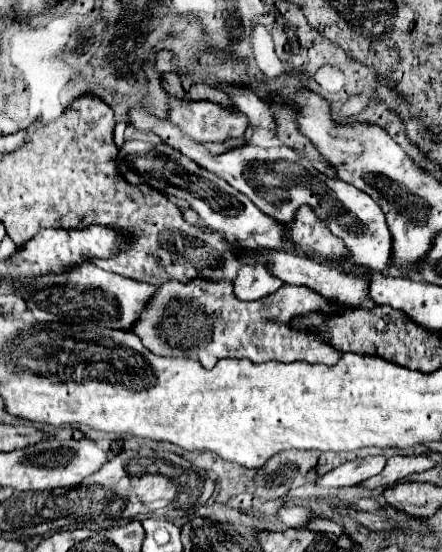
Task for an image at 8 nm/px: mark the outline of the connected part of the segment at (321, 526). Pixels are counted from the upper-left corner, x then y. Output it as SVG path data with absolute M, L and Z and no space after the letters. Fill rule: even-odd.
M316 517L312 519L308 525L305 525L303 529L308 529L317 533L333 533L333 523L335 522Z

